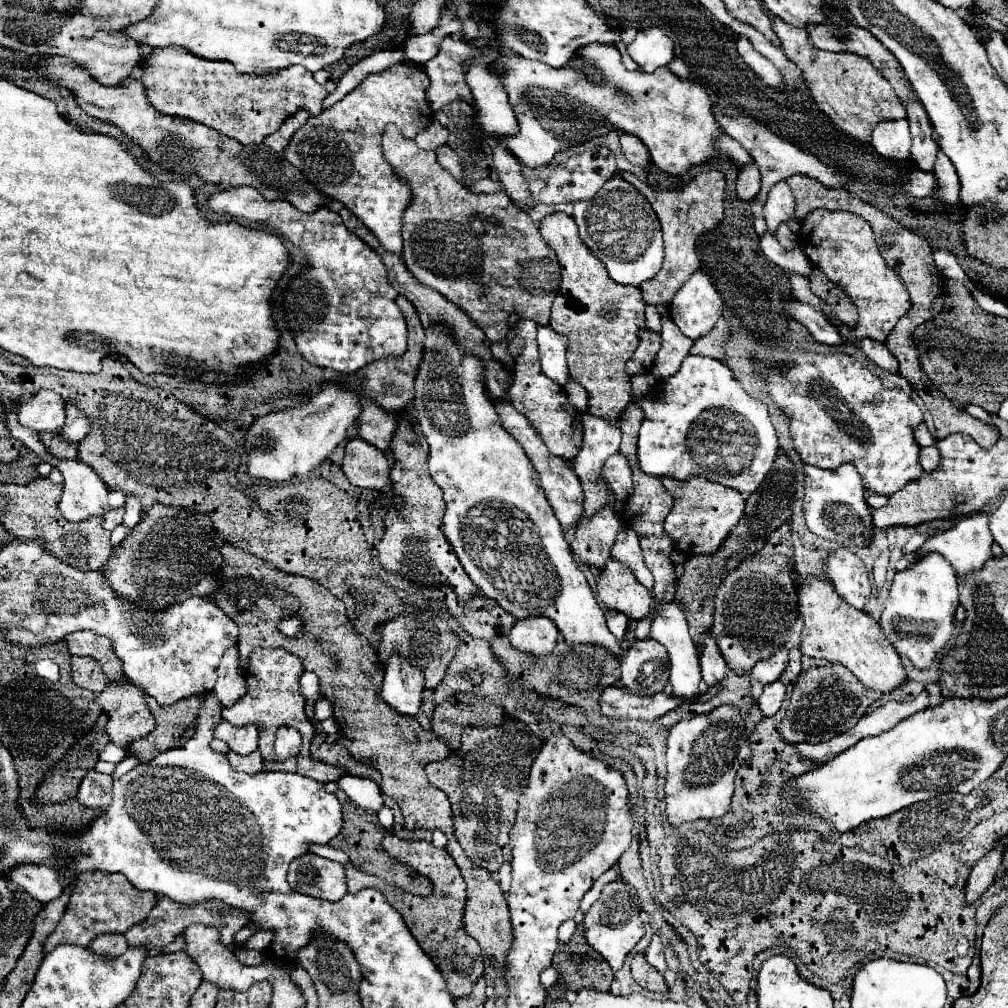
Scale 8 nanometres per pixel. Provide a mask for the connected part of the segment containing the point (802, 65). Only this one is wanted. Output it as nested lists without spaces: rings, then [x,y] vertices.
[[[773,21],[773,31],[781,39],[785,57],[801,69],[817,107],[849,137],[871,145],[871,133],[875,125],[881,121],[905,119],[905,107],[901,101],[897,101],[897,97],[893,97],[893,91],[889,89],[885,77],[881,77],[881,73],[877,73],[877,69],[873,69],[865,57],[813,49],[807,39],[807,29],[793,29],[791,25],[785,25],[785,21]]]

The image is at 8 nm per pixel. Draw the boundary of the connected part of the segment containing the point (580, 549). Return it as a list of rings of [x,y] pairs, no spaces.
[[[605,505],[605,509],[597,511],[593,517],[583,515],[581,521],[577,521],[575,533],[571,537],[573,553],[589,565],[603,569],[609,561],[609,549],[621,525],[621,519],[609,505]]]

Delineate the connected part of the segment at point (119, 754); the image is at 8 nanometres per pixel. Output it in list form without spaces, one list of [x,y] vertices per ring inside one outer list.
[[[113,743],[105,745],[105,749],[103,749],[101,755],[99,755],[99,760],[111,763],[119,763],[119,761],[123,761],[123,759],[125,759],[125,749],[121,749],[121,747],[113,745]]]

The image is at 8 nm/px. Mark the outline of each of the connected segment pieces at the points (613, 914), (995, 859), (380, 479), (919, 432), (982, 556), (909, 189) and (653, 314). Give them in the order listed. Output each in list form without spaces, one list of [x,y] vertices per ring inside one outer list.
[[[617,879],[613,883],[607,883],[601,891],[601,897],[595,901],[595,905],[585,913],[585,939],[587,943],[605,957],[605,961],[611,965],[613,971],[621,969],[627,953],[637,945],[637,941],[643,937],[645,929],[639,919],[641,907],[637,891],[627,885],[625,881]]]
[[[997,841],[995,847],[975,863],[975,867],[973,867],[971,875],[969,875],[967,887],[965,887],[965,895],[967,895],[969,903],[975,903],[979,897],[983,897],[987,887],[993,883],[995,875],[1001,869],[1003,849],[1005,849],[1005,845],[1001,841]]]
[[[349,439],[345,447],[343,473],[353,485],[393,493],[389,469],[393,469],[393,463],[385,453],[363,439]]]
[[[921,423],[921,425],[913,431],[913,437],[915,437],[917,445],[921,445],[921,447],[927,447],[927,445],[933,445],[933,443],[937,442],[937,439],[931,437],[931,433],[927,431],[927,425],[925,425],[925,423]]]
[[[981,511],[981,513],[975,513],[975,515],[969,515],[969,517],[963,517],[959,521],[957,527],[937,535],[937,537],[931,537],[929,541],[925,541],[925,545],[917,551],[917,553],[911,553],[911,555],[903,555],[899,561],[901,563],[901,569],[909,567],[915,557],[921,557],[925,553],[941,553],[945,559],[951,561],[957,577],[963,577],[965,573],[971,573],[973,569],[981,569],[981,565],[985,565],[985,561],[991,557],[991,543],[993,543],[993,537],[991,537],[991,531],[989,531],[989,513],[987,511]]]
[[[913,169],[909,173],[909,177],[905,179],[901,189],[905,195],[911,195],[911,197],[933,197],[935,181],[933,181],[933,175],[929,171]]]
[[[647,305],[645,317],[647,317],[647,329],[651,329],[653,333],[661,333],[661,315],[657,313],[657,307]]]

